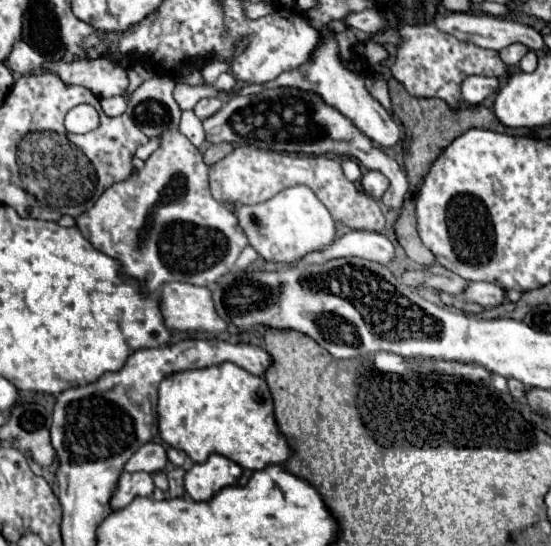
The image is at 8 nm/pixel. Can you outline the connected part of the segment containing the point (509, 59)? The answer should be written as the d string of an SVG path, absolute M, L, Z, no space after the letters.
M514 43L514 45L508 45L506 49L502 49L500 51L500 57L502 57L502 61L506 63L506 65L518 65L518 61L528 53L530 49L526 47L526 45L522 45L522 43Z

